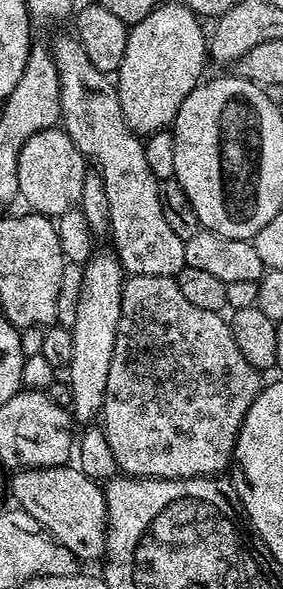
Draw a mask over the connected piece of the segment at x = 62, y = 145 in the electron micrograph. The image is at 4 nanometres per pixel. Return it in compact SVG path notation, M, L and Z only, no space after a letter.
M62 127L41 130L21 146L21 154L17 158L17 182L22 203L27 203L32 213L52 218L78 208L81 186L85 186L88 171L88 161Z

